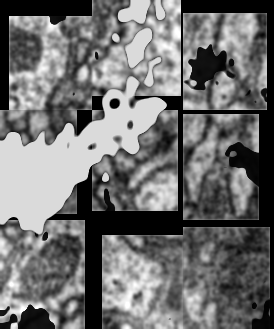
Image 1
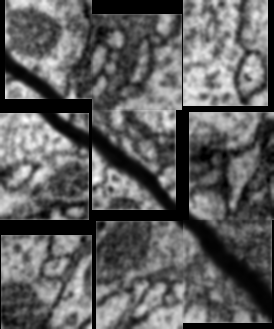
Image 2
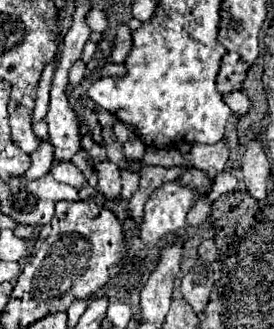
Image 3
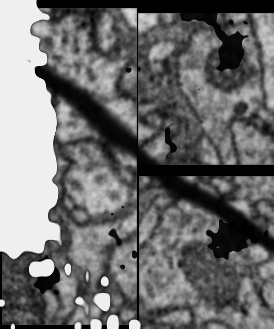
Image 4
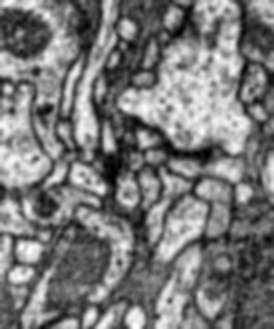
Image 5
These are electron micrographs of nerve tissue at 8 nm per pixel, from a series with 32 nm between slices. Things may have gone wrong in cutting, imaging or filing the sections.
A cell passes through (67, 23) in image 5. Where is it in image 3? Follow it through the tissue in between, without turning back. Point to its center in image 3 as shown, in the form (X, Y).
(14, 36)

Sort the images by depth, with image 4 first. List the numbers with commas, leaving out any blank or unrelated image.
4, 1, 2, 3, 5

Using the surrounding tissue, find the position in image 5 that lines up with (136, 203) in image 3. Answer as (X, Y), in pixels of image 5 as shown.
(155, 212)

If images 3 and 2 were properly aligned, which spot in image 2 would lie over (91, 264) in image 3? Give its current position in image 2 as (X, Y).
(151, 241)

